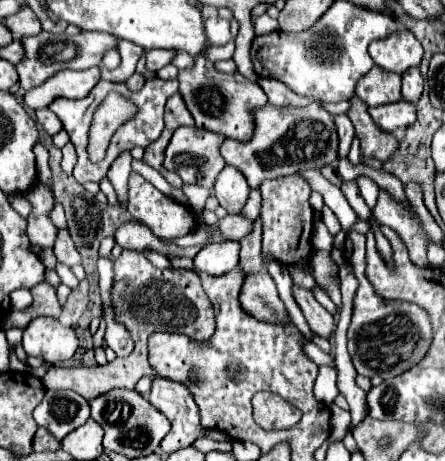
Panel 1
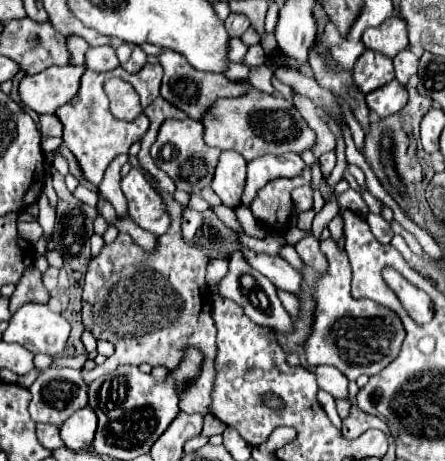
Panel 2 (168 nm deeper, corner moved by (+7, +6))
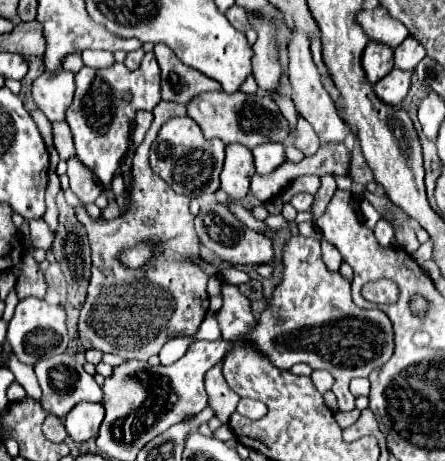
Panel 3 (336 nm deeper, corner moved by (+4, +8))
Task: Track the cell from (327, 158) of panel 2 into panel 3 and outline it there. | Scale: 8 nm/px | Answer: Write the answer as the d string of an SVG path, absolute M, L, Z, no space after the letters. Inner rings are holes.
M324 174L324 176L322 176L322 186L320 186L320 190L318 190L318 194L316 194L316 200L314 200L314 206L312 206L314 218L318 218L318 216L324 212L326 204L328 204L330 198L334 196L334 192L336 192L336 178Z

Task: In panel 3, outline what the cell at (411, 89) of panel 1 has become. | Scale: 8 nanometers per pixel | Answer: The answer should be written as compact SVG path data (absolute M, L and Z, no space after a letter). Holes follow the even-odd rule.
M408 36L398 48L394 48L394 66L400 70L408 70L414 72L416 64L426 56L424 46L418 44L418 40L414 40L412 36Z

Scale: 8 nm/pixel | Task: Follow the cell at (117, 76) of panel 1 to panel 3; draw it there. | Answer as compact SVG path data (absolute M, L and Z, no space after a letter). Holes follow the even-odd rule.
M84 50L82 60L90 68L108 68L114 64L114 54L108 50Z

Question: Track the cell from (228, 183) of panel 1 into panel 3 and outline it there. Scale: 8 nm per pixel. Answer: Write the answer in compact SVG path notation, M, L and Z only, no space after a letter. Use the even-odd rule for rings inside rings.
M242 144L226 146L226 160L220 174L220 188L230 200L242 200L250 190L250 178L254 174L252 152Z

